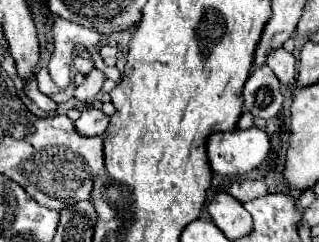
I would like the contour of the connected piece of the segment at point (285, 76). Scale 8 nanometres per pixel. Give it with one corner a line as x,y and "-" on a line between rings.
285,48
271,50
265,60
265,66
269,66
275,72
275,76
281,80
281,84
291,86
295,82
295,56
291,52
287,52

